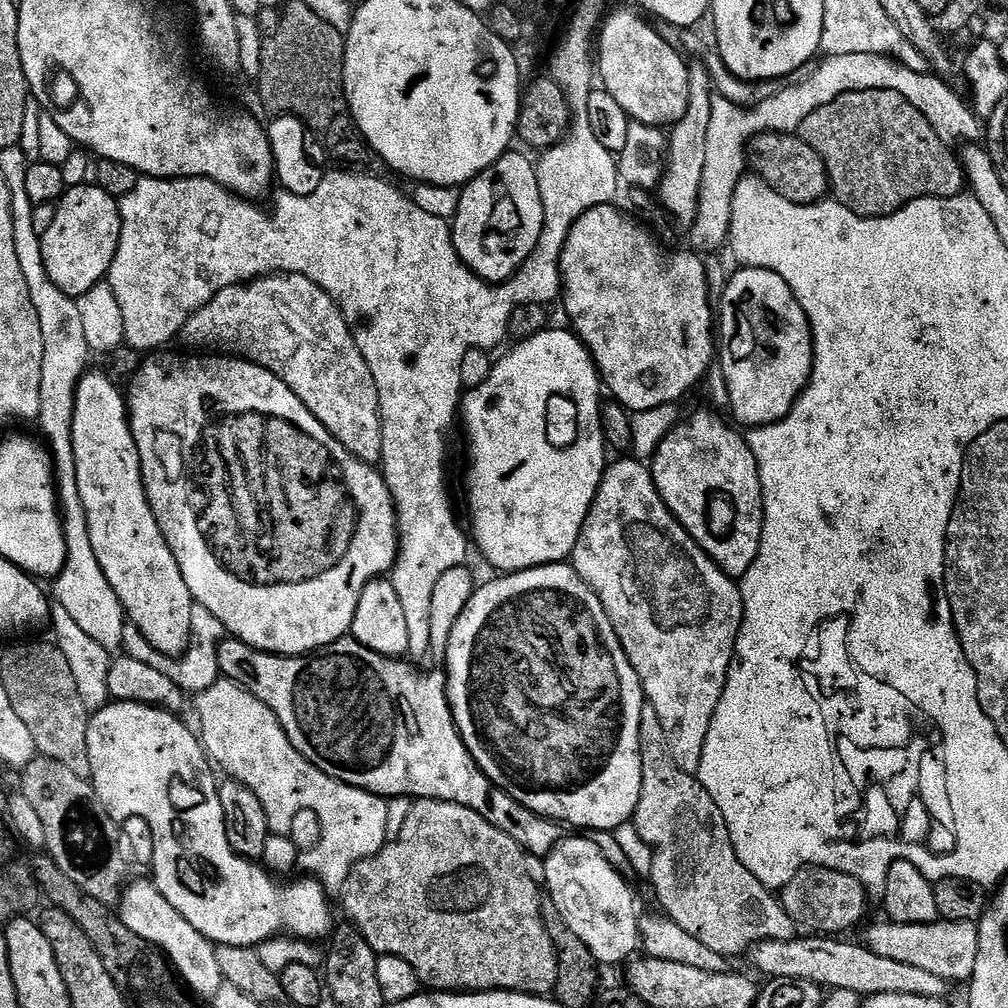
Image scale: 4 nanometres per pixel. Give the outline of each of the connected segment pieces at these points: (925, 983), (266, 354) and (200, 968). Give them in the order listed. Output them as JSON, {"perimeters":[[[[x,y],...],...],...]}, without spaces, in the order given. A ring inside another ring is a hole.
{"perimeters":[[[[808,938],[812,940],[761,940],[751,949],[752,964],[771,979],[812,981],[828,990],[846,990],[867,998],[878,993],[910,993],[922,997],[947,997],[949,981],[943,976],[919,970],[906,963],[878,958],[866,946],[847,944],[844,938]]],[[[268,274],[253,279],[247,286],[229,286],[222,290],[185,322],[182,340],[193,344],[196,350],[223,350],[228,354],[239,354],[254,364],[271,369],[285,380],[292,353],[294,324],[296,328],[306,328],[302,324],[308,324],[308,318],[338,320],[340,312],[340,305],[317,284],[310,282],[310,278],[295,274]]],[[[151,879],[134,880],[123,889],[122,899],[118,904],[118,915],[124,925],[138,934],[138,938],[159,948],[168,957],[179,979],[197,997],[212,998],[218,994],[218,988],[225,982],[225,978],[222,970],[218,970],[216,948],[212,941],[207,940],[194,926],[190,926],[190,922],[182,918],[182,914],[174,910],[174,906],[170,906],[170,902]]]]}

